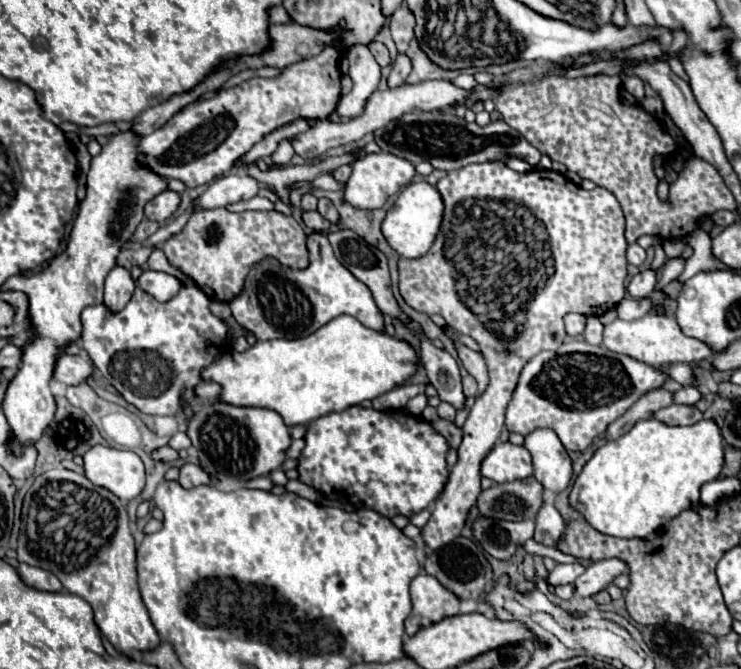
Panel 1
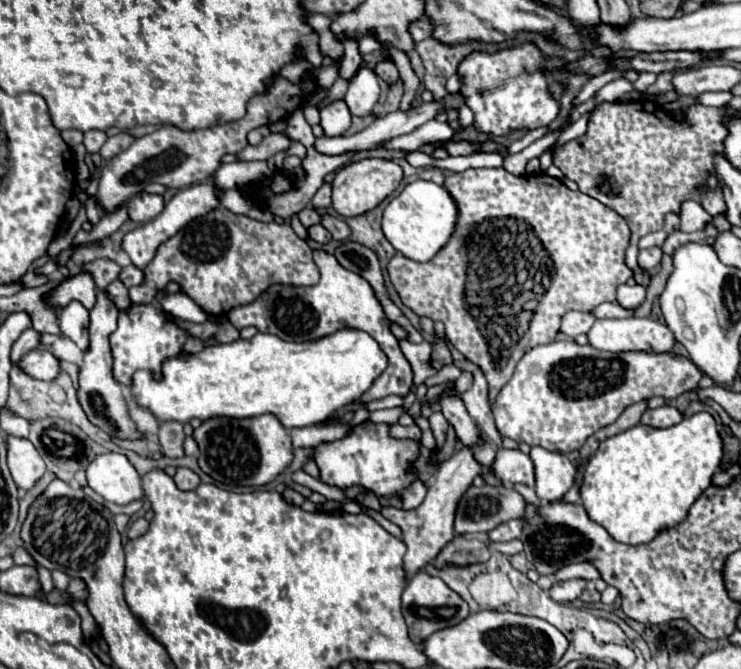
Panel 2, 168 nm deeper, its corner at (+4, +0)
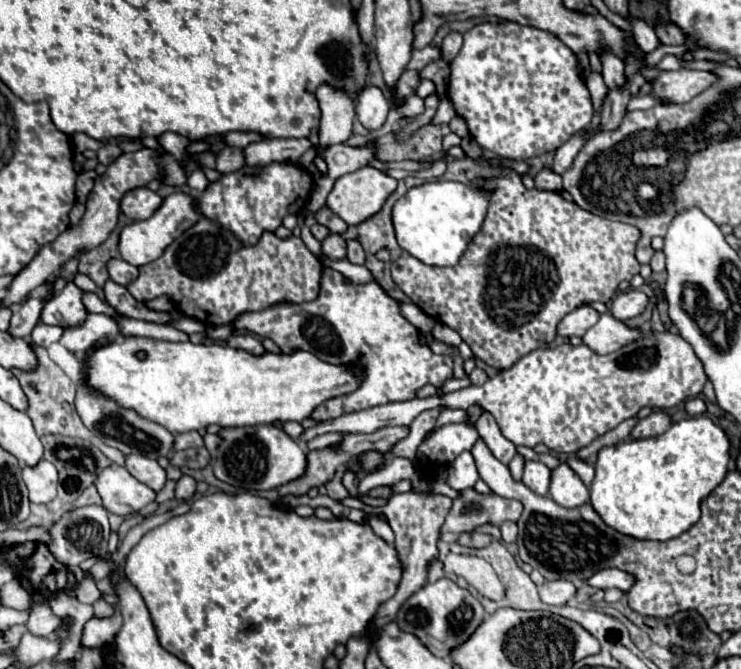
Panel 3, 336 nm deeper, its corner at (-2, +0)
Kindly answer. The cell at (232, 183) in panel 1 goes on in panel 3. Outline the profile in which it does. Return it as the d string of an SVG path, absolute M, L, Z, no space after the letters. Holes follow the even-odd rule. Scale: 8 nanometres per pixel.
M175 192L163 200L161 208L151 218L141 220L141 222L133 222L133 224L123 228L121 240L119 240L121 258L133 266L149 264L149 262L157 260L163 254L163 250L175 238L179 238L187 228L191 228L197 220L201 220L201 216L199 216L199 210L195 208L195 196L185 194L185 192Z

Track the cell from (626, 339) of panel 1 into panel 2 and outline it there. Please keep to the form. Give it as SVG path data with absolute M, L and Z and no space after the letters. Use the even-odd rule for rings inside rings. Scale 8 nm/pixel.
M623 318L623 320L595 320L587 332L587 340L597 350L627 352L667 352L673 350L673 332L661 322L651 318Z

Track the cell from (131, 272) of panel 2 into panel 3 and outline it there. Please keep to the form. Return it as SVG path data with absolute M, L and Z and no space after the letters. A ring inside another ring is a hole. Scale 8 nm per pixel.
M115 258L115 260L109 260L109 276L117 284L127 286L129 282L133 282L137 278L137 268L131 266L131 264L127 264L121 258Z

